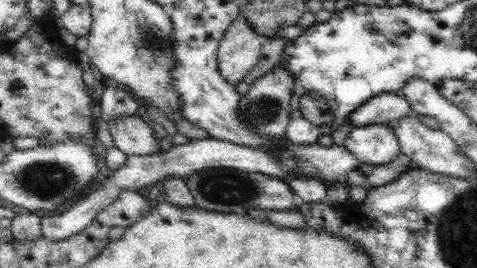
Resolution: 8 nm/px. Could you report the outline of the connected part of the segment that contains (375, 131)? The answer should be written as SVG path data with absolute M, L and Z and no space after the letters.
M367 125L352 128L344 144L360 165L382 167L400 156L395 131L390 125Z

